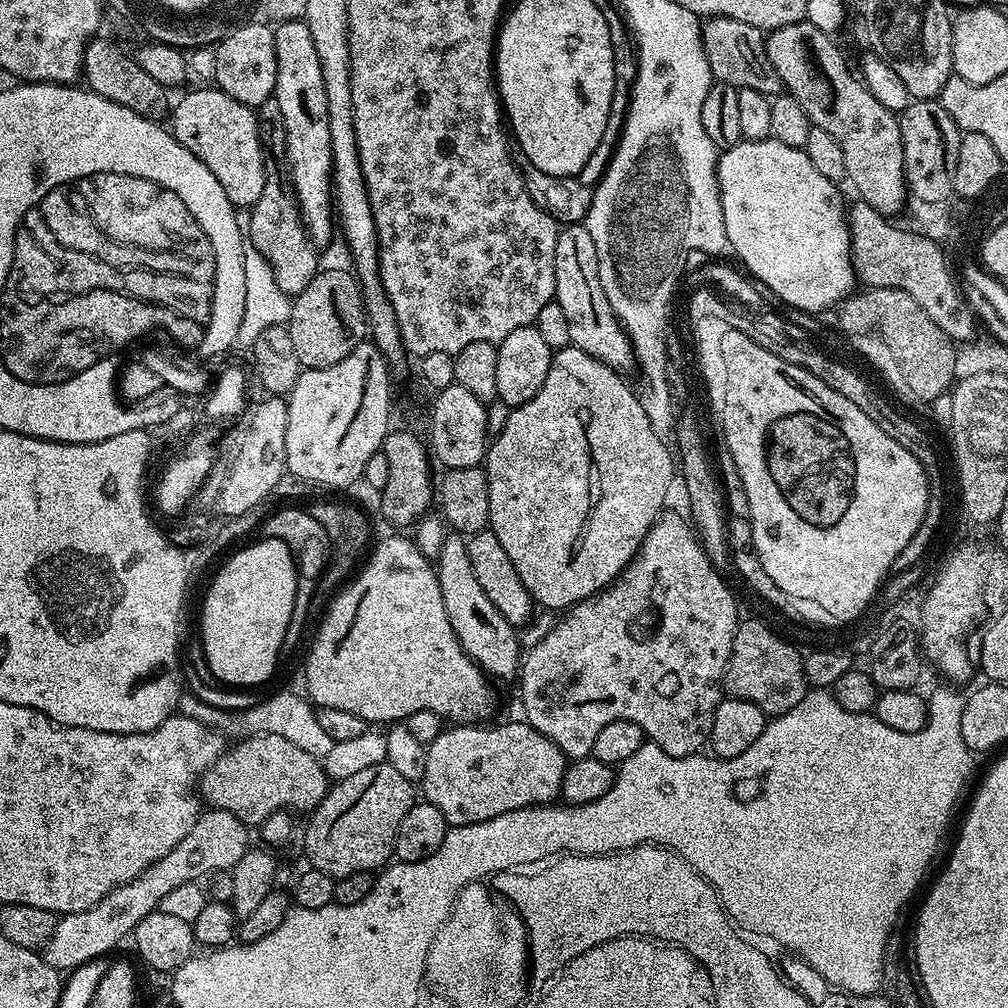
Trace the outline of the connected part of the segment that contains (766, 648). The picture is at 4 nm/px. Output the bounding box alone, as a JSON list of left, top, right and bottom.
[722,620,810,717]

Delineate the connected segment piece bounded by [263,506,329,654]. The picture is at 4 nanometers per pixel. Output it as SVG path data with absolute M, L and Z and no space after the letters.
M307 507L280 508L264 524L265 537L286 542L290 550L292 560L296 564L296 597L294 598L294 610L290 618L290 626L282 638L281 653L288 654L300 644L300 635L304 632L304 623L310 616L312 596L318 592L321 576L329 563L329 542L326 530L322 528L317 519L312 518Z

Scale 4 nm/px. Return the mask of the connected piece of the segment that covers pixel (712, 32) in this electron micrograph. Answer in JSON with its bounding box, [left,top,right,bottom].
[700,16,781,98]

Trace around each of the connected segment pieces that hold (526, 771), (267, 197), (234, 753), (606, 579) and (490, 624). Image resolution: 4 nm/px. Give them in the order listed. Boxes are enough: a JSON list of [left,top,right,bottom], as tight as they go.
[[422,723,566,825],[246,98,318,298],[198,734,330,826],[482,346,674,610],[434,534,522,681]]

